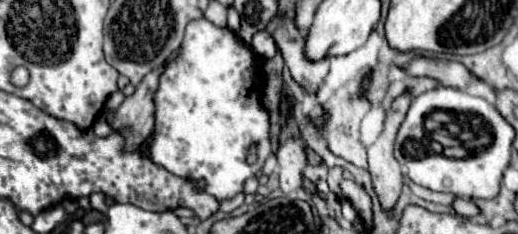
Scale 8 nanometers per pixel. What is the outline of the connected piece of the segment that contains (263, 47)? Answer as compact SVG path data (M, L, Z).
M260 31L255 34L252 40L252 47L257 55L265 59L271 59L277 53L274 39L267 31Z

